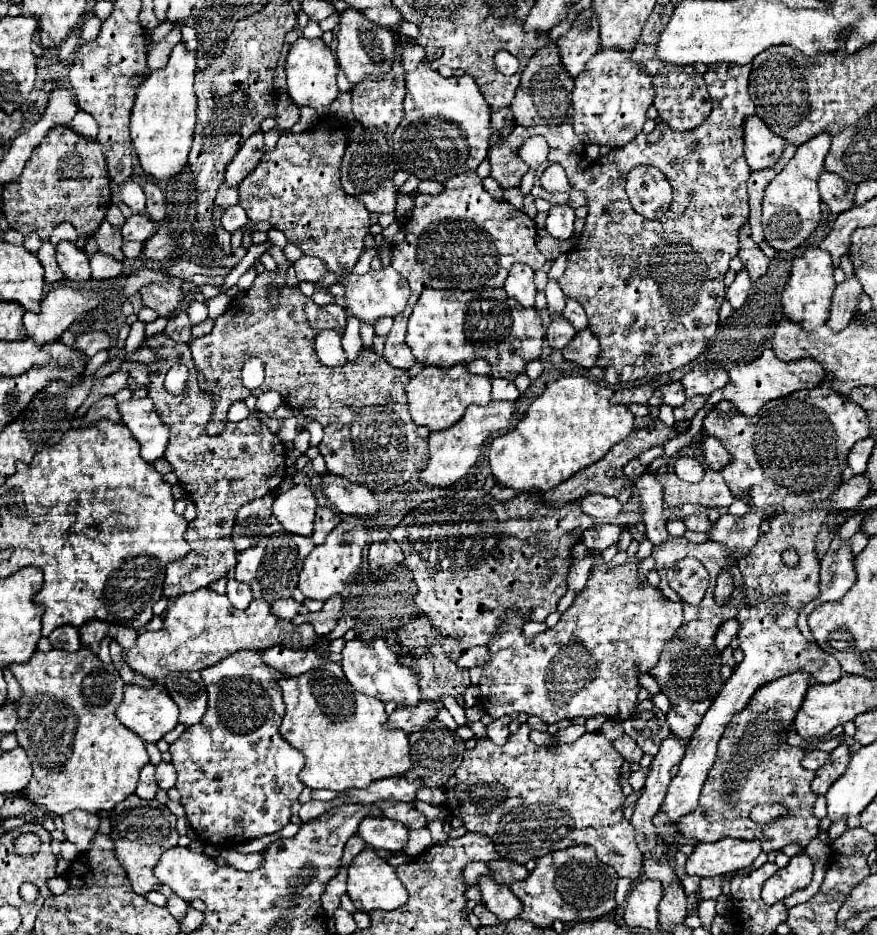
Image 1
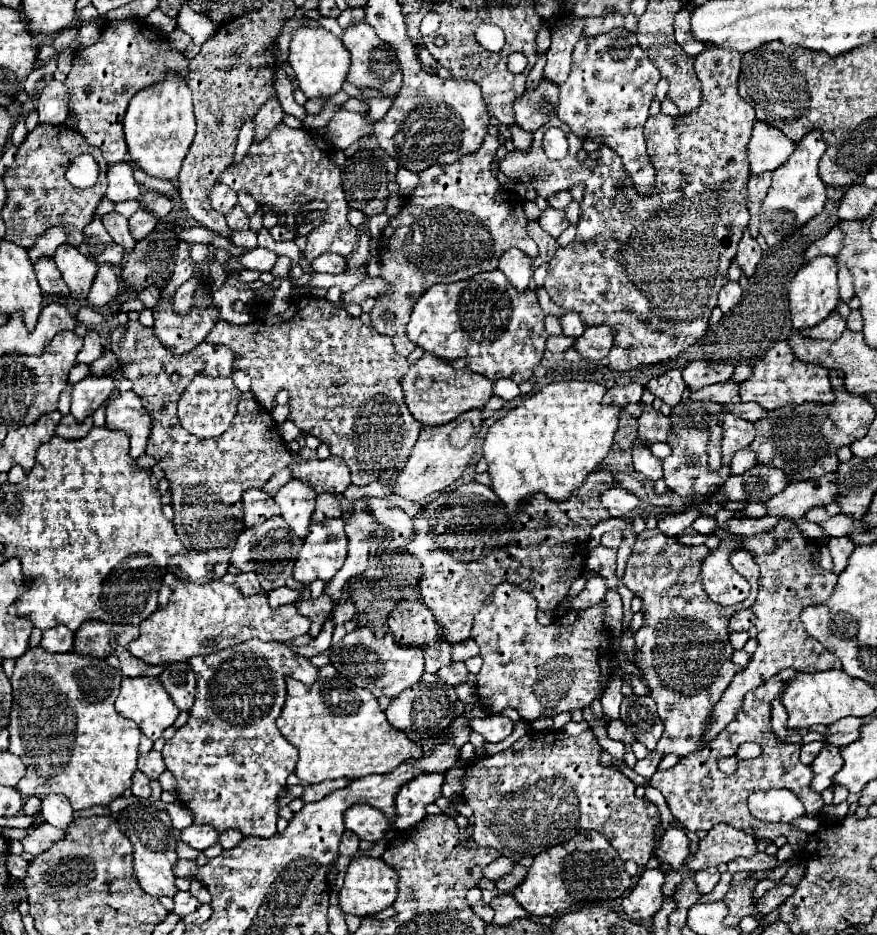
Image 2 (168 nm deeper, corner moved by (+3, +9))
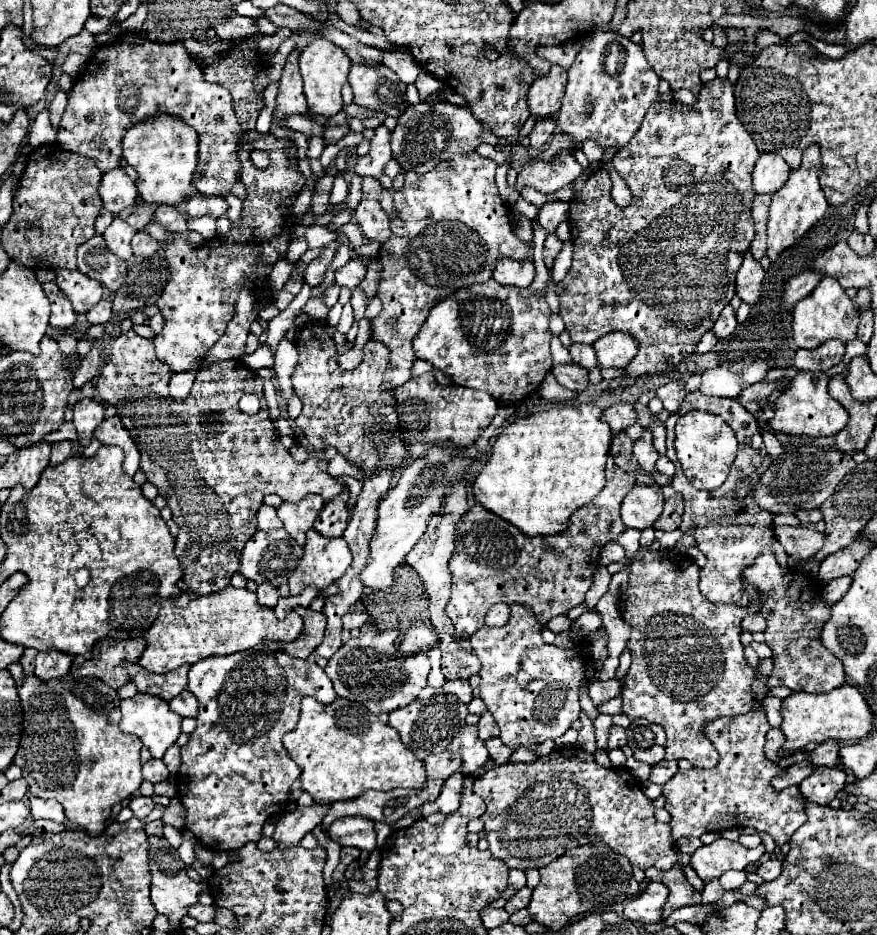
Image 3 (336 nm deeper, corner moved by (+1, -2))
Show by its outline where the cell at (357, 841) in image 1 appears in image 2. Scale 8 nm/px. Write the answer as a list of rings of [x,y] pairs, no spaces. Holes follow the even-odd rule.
[[[346,830],[342,840],[340,840],[340,854],[342,856],[354,856],[358,852],[358,842],[360,842],[360,838],[354,836],[354,832]]]

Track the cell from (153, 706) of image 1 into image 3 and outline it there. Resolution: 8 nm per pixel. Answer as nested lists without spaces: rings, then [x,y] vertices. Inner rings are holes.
[[[138,693],[120,703],[124,733],[134,733],[150,749],[154,759],[162,759],[166,749],[178,739],[182,717],[170,711],[168,703],[160,697]]]

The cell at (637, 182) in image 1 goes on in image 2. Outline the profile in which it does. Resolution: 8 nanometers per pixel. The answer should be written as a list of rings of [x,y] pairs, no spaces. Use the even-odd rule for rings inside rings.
[[[614,28],[600,36],[586,36],[580,40],[572,52],[572,70],[568,80],[560,86],[560,104],[558,104],[558,118],[570,126],[570,130],[582,138],[582,140],[596,140],[610,148],[614,148],[624,168],[632,180],[632,186],[642,196],[652,196],[656,188],[656,176],[654,176],[654,164],[650,156],[646,154],[646,142],[644,142],[644,122],[648,120],[648,108],[656,92],[656,84],[660,80],[660,72],[654,68],[646,52],[638,46],[634,32],[624,32],[624,28]]]

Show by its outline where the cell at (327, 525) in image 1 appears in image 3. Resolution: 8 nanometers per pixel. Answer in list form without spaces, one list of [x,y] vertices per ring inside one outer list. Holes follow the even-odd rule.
[[[350,493],[338,495],[332,501],[326,501],[320,517],[314,521],[314,529],[326,537],[342,537],[348,525],[348,497]]]

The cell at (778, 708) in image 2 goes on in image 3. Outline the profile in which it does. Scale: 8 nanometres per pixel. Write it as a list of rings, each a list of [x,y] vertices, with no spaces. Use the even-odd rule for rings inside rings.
[[[766,695],[766,697],[764,697],[766,717],[768,717],[768,723],[770,723],[772,727],[780,727],[780,723],[782,723],[780,703],[782,703],[782,699],[778,699],[778,697],[774,697],[774,695]]]

